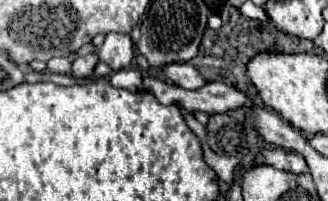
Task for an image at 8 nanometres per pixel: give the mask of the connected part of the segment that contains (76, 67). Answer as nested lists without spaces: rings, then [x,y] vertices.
[[[84,55],[84,57],[76,57],[74,63],[72,63],[72,75],[76,79],[82,79],[82,77],[90,77],[94,73],[98,65],[98,55]]]

